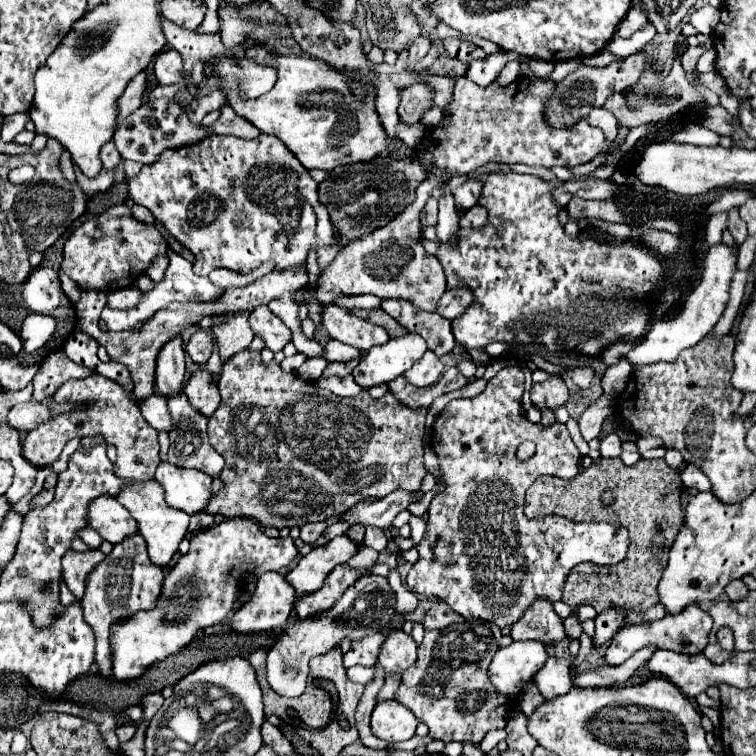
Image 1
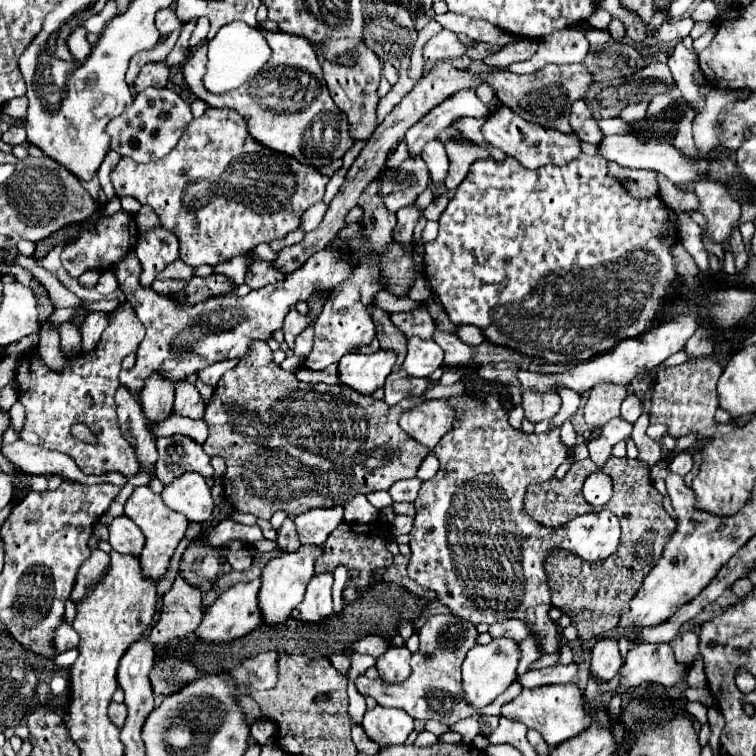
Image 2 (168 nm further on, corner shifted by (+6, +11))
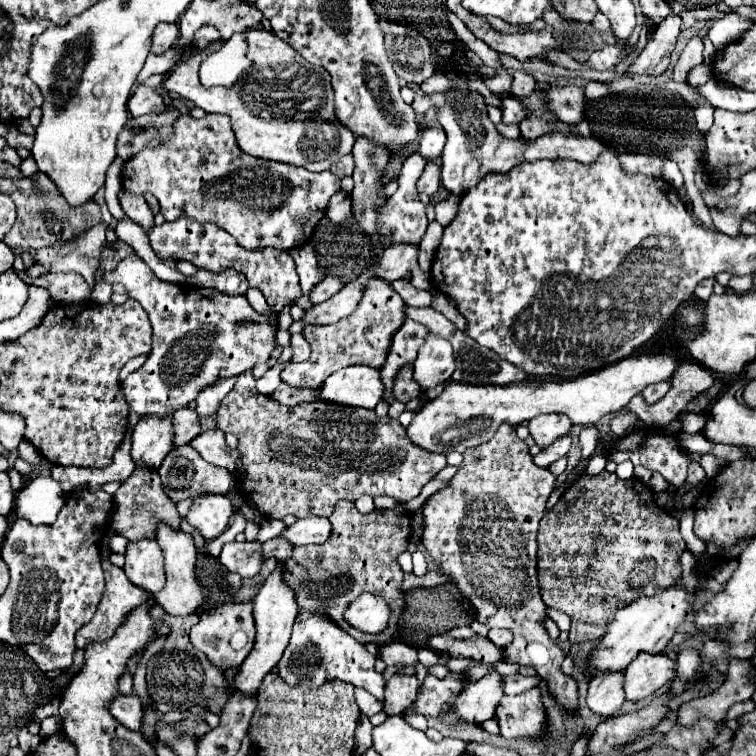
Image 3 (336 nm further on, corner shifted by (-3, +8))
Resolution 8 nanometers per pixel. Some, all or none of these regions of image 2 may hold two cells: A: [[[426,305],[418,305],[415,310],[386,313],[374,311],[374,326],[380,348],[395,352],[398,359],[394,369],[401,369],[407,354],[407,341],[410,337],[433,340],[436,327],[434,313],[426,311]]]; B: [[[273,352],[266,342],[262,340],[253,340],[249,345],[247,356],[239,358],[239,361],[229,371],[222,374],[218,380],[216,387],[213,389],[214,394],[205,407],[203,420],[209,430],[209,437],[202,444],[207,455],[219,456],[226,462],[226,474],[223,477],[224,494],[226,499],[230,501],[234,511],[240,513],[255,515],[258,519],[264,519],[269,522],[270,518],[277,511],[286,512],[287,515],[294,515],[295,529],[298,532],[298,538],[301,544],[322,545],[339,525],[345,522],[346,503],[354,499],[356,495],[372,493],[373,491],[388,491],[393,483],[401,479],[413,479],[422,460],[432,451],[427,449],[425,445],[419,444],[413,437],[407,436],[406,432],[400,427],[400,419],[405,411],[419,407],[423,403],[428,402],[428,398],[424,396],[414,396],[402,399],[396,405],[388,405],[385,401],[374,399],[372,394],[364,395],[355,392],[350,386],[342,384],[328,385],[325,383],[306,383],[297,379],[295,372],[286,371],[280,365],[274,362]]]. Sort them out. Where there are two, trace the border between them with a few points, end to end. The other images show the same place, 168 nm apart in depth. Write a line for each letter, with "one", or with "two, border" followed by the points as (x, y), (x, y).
A: two, border (389, 314), (389, 319), (408, 338)
B: two, border (342, 506), (338, 504), (323, 508), (314, 507), (301, 512), (295, 517)

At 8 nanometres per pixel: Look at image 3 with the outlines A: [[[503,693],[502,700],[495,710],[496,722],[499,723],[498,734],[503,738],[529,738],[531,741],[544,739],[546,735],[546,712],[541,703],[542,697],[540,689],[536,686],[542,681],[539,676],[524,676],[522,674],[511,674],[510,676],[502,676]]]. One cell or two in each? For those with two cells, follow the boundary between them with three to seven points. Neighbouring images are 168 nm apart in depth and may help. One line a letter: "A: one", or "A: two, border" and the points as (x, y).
A: two, border (535, 687), (516, 694), (504, 695)

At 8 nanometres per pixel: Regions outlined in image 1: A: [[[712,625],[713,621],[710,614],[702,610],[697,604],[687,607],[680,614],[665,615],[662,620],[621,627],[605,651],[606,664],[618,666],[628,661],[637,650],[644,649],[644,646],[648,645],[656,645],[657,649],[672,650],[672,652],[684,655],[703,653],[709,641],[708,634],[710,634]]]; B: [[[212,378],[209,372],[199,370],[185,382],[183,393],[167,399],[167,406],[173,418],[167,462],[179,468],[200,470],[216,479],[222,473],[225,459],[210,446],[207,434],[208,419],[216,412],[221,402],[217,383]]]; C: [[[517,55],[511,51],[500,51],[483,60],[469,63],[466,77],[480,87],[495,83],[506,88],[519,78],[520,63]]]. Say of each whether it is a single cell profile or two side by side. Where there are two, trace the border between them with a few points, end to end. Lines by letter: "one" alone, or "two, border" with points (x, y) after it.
A: one
B: two, border (183, 392), (187, 397), (187, 401), (207, 419)
C: two, border (517, 60), (510, 60), (497, 74), (495, 82)

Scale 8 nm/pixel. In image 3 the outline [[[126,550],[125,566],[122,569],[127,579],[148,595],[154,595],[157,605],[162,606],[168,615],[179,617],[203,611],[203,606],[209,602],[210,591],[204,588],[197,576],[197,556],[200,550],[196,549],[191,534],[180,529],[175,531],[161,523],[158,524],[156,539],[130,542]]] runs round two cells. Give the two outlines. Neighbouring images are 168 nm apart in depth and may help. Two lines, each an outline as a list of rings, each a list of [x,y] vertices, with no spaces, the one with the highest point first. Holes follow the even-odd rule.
[[[161,523],[158,524],[156,541],[164,556],[166,575],[166,584],[161,591],[156,592],[154,595],[157,605],[162,606],[170,616],[179,617],[192,613],[200,614],[203,611],[203,606],[209,602],[210,591],[204,588],[199,581],[199,576],[197,576],[197,556],[200,550],[196,549],[193,537],[180,529],[175,531]]]
[[[156,539],[130,542],[125,551],[123,570],[127,579],[142,588],[148,595],[155,595],[166,584],[164,556]]]

